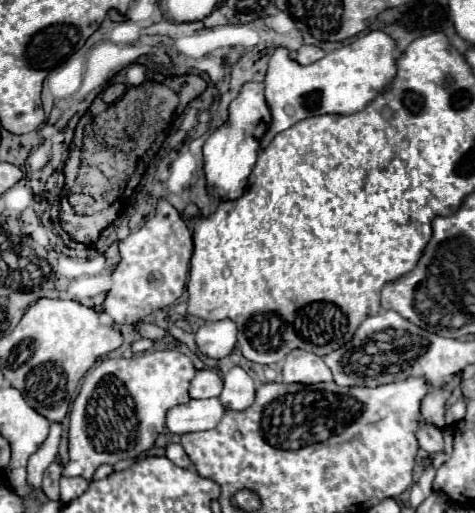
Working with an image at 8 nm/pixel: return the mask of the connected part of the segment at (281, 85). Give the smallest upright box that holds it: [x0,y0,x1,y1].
[261,31,395,147]

